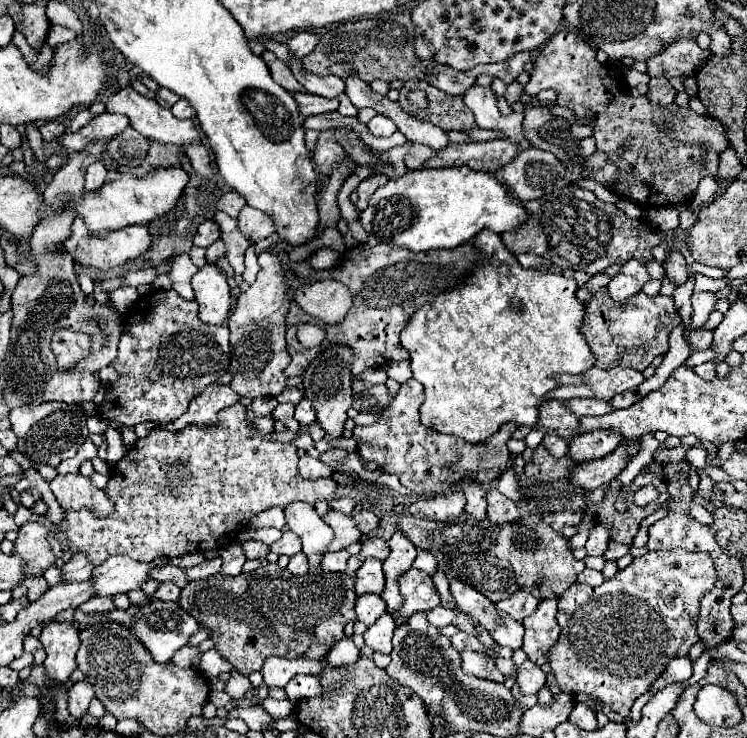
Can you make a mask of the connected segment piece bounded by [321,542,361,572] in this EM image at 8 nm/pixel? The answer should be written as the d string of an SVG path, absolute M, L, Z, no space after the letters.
M355 542L355 544L347 546L347 548L339 550L339 552L329 552L329 554L325 554L323 560L321 560L321 568L327 570L327 572L345 572L349 556L357 554L359 550L361 550L361 544Z

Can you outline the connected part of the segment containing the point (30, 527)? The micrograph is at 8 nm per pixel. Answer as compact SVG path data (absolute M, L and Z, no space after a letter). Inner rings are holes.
M27 522L19 528L19 536L13 542L13 554L23 560L25 576L41 576L47 570L47 566L51 566L55 562L55 554L47 542L47 532L49 530L37 522Z

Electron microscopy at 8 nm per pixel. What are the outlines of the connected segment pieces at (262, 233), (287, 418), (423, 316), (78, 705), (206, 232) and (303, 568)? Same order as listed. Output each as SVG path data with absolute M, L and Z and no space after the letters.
M251 206L241 208L241 214L237 216L237 226L251 244L273 234L273 220L269 220L265 212L259 212Z
M279 404L279 406L271 412L271 418L283 422L291 432L297 432L297 430L299 430L299 424L297 424L297 420L293 418L293 408L295 408L293 404Z
M481 230L475 236L475 244L473 244L485 258L483 262L479 262L465 278L463 284L457 284L453 290L439 294L435 300L427 302L425 306L421 306L405 324L405 328L401 330L401 344L409 350L409 364L413 370L413 378L417 382L423 384L425 388L425 402L421 404L421 424L427 428L433 428L441 434L451 434L451 436L459 436L467 442L483 442L485 438L489 438L491 434L495 434L499 430L501 424L505 422L517 422L517 424L525 424L525 426L535 426L537 416L539 416L539 404L543 402L543 396L553 390L557 386L555 378L561 372L569 372L569 374L583 374L585 370L589 370L595 362L585 338L581 336L579 328L583 322L583 304L577 300L575 292L577 292L577 284L571 278L565 278L561 274L549 274L549 272L541 272L535 268L523 268L517 258L513 254L507 252L507 248L501 242L501 236L491 232L491 230Z
M83 680L83 682L75 682L73 688L67 692L67 706L69 706L69 714L75 720L81 720L87 714L87 706L89 702L95 698L95 690L93 686Z
M207 220L207 222L203 222L203 224L199 226L193 244L195 244L195 246L201 246L201 248L209 248L215 240L219 240L219 236L221 236L219 226L217 226L213 220Z
M303 552L295 554L295 556L289 560L289 566L287 566L287 570L289 570L291 574L305 574L305 572L309 570L309 564L307 564L307 556L305 556Z

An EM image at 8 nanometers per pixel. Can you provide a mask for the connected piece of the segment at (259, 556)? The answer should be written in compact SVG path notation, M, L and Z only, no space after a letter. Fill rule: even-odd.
M247 540L241 546L243 546L243 554L245 554L247 560L265 560L267 554L269 554L269 548L263 542Z

